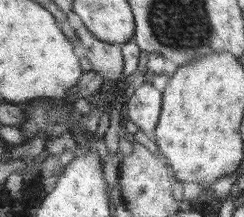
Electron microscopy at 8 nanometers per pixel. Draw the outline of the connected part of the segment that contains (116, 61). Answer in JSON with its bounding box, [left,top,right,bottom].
[76,25,123,81]

